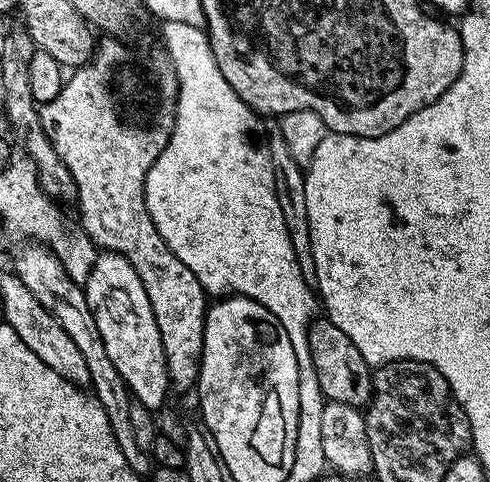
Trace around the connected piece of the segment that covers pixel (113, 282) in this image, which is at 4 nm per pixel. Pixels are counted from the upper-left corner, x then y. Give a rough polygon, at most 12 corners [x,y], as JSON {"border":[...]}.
{"border":[[100,253],[85,291],[132,399],[164,409],[169,383],[145,284]]}

